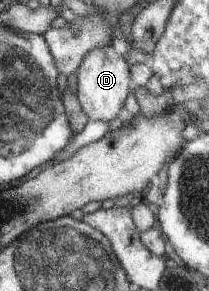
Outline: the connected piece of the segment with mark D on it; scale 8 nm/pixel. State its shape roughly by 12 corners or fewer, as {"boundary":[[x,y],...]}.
{"boundary":[[112,45],[78,67],[78,102],[92,121],[123,113],[130,65]]}

